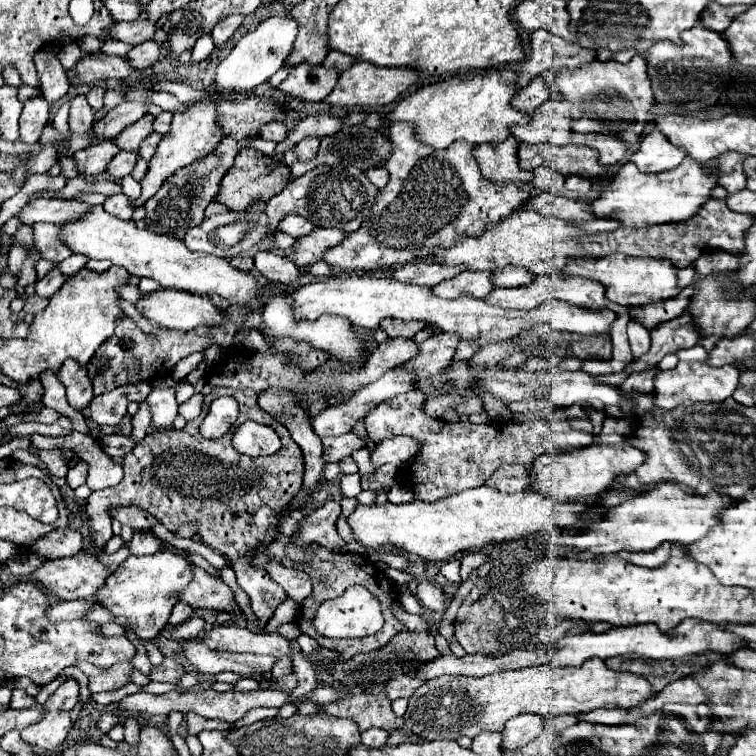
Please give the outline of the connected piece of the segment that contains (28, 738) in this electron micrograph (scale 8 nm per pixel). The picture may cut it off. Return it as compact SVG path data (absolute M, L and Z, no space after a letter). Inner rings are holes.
M76 679L64 681L58 687L58 691L48 699L44 719L24 729L20 733L22 739L32 747L38 747L36 751L40 753L46 753L46 751L58 753L60 747L66 743L66 733L72 725L70 711L78 703L78 689L80 687Z

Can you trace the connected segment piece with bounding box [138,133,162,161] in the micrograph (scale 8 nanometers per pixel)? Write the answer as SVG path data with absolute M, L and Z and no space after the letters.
M150 133L150 137L146 137L146 139L140 143L140 147L138 147L140 157L146 159L146 161L150 161L152 155L154 155L154 151L156 151L156 147L158 147L158 143L160 143L160 139L162 139L162 135Z

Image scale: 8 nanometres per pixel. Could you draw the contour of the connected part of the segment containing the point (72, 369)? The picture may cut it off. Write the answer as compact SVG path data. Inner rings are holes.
M68 359L68 361L64 361L64 365L58 371L58 379L66 387L66 397L68 397L70 407L74 407L76 411L88 407L88 403L94 395L92 395L92 383L90 383L84 367L80 367L76 361Z

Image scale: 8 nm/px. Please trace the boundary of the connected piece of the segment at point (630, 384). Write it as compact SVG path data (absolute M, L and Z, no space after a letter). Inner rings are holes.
M652 369L652 371L640 371L640 373L632 373L622 385L620 385L620 389L624 389L624 391L620 391L622 393L622 397L624 395L630 395L632 391L634 393L652 393L652 389L654 389L654 375L656 375L656 369Z

